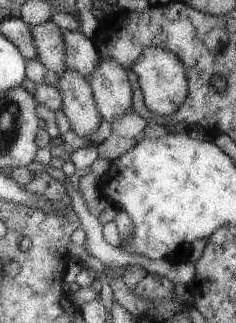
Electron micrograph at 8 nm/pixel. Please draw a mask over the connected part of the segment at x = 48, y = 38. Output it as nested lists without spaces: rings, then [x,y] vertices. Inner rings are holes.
[[[50,20],[31,26],[30,29],[38,62],[48,71],[57,74],[65,71],[65,43],[61,35],[63,31]]]

